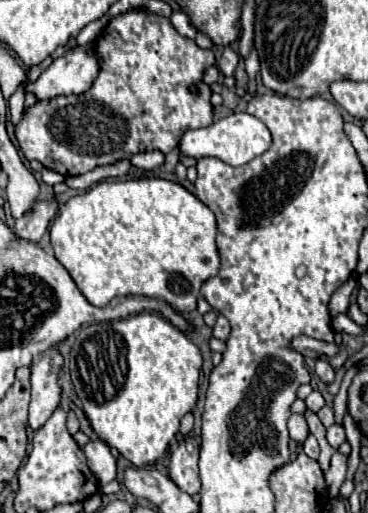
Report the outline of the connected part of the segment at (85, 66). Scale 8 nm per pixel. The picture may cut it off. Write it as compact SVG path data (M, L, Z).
M93 44L79 46L75 52L69 52L57 60L35 80L27 80L25 94L35 94L37 100L51 100L57 96L83 94L91 88L99 64L93 58Z

